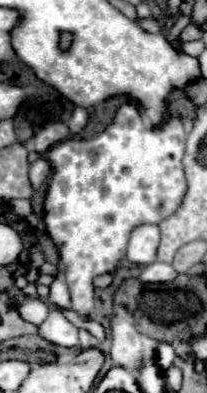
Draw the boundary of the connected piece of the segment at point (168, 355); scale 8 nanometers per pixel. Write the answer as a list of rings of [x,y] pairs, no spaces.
[[[160,342],[160,346],[156,348],[158,352],[158,364],[162,370],[168,370],[172,366],[172,360],[176,358],[176,352],[172,348],[172,344],[166,344],[166,342]]]

